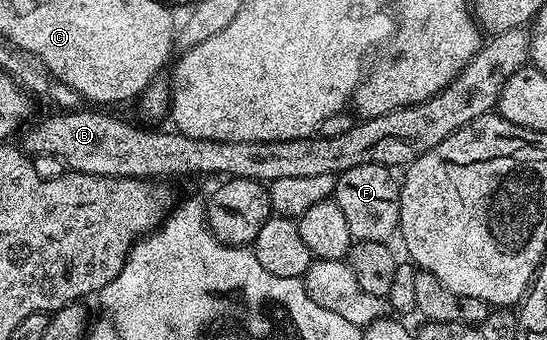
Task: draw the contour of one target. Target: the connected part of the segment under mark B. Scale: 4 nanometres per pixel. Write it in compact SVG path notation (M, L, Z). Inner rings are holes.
M524 28L491 35L473 61L469 61L441 93L381 117L356 121L353 129L341 133L341 137L316 133L309 139L293 141L205 141L174 129L146 131L110 115L107 109L67 109L55 113L59 115L36 118L22 132L21 146L32 157L61 157L64 168L72 171L118 179L133 177L163 181L168 178L166 175L223 175L219 177L258 179L269 185L281 181L281 177L314 177L320 173L338 177L343 171L357 169L357 165L402 168L421 157L421 153L433 149L433 145L441 145L441 141L445 141L449 133L461 129L461 125L469 125L469 121L488 114L498 104L499 90L505 81L513 77L517 69L528 66L530 50L531 40Z

